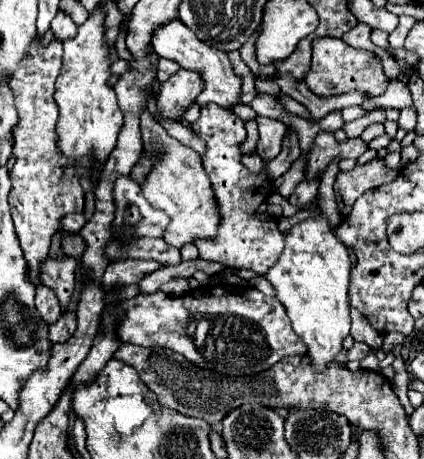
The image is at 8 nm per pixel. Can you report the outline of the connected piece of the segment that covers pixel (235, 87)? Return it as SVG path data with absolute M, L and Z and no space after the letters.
M179 18L175 20L169 20L167 24L155 28L153 32L153 38L151 38L151 46L155 48L155 52L161 56L161 58L169 58L169 60L175 60L179 62L181 68L189 68L189 70L197 70L203 74L203 80L205 80L205 88L203 92L197 96L197 104L203 106L203 104L209 104L209 102L215 102L223 108L231 108L235 104L239 104L241 100L241 78L235 76L231 64L229 64L229 58L227 58L227 52L219 52L215 48L209 48L207 44L203 44L203 40L199 40L195 36L195 32L191 32L185 24L181 24Z

